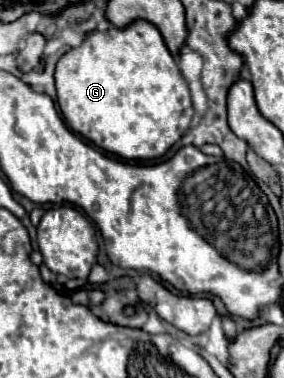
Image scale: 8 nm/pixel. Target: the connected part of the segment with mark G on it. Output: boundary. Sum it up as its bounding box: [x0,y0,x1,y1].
[55,20,195,160]

